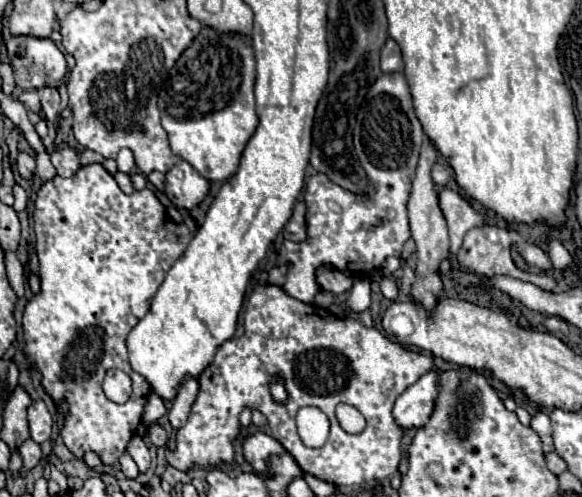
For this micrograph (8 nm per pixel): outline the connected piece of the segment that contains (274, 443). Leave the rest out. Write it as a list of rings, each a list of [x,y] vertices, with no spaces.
[[[254,432],[250,434],[248,438],[244,438],[242,442],[242,452],[244,452],[244,458],[252,464],[252,468],[266,476],[268,474],[268,468],[266,468],[266,458],[270,454],[280,454],[284,452],[282,444],[278,440],[274,440],[272,436],[264,434],[264,432]]]

